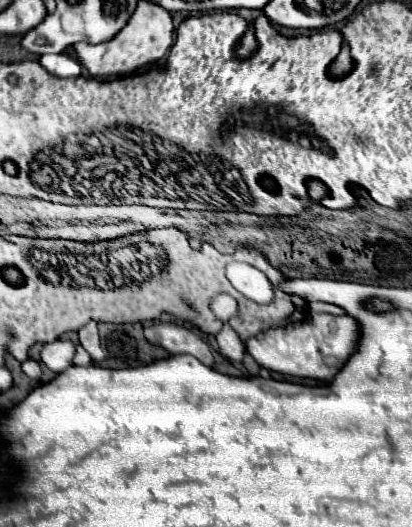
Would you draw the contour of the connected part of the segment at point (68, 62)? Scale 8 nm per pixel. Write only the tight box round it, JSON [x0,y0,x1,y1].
[40,54,82,76]

